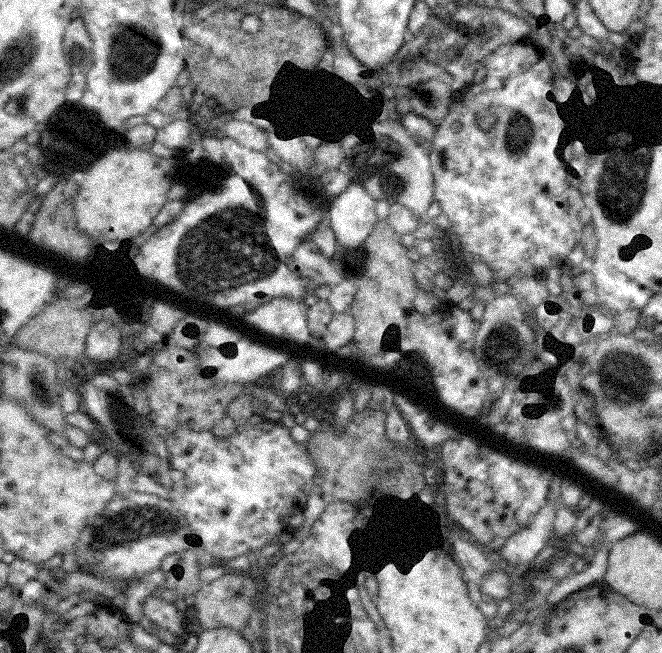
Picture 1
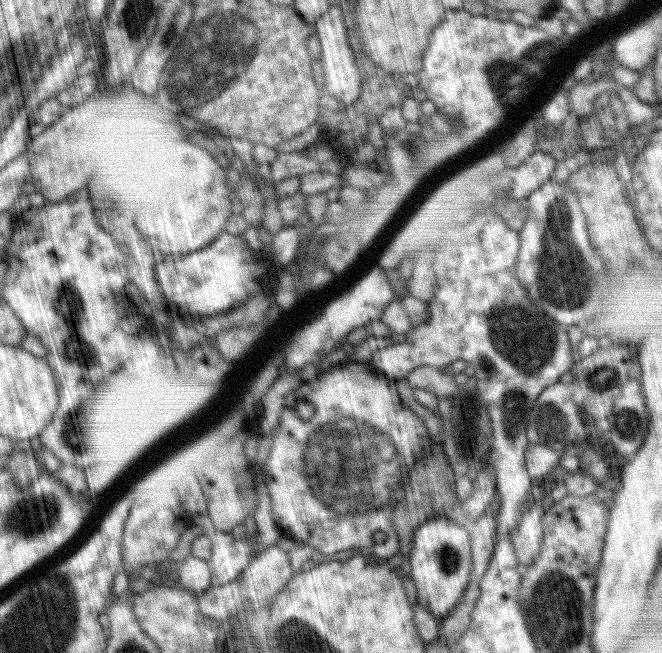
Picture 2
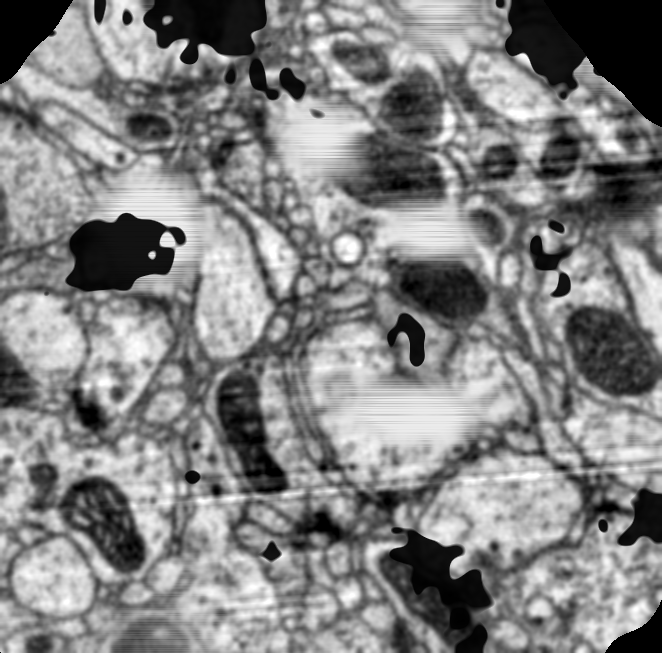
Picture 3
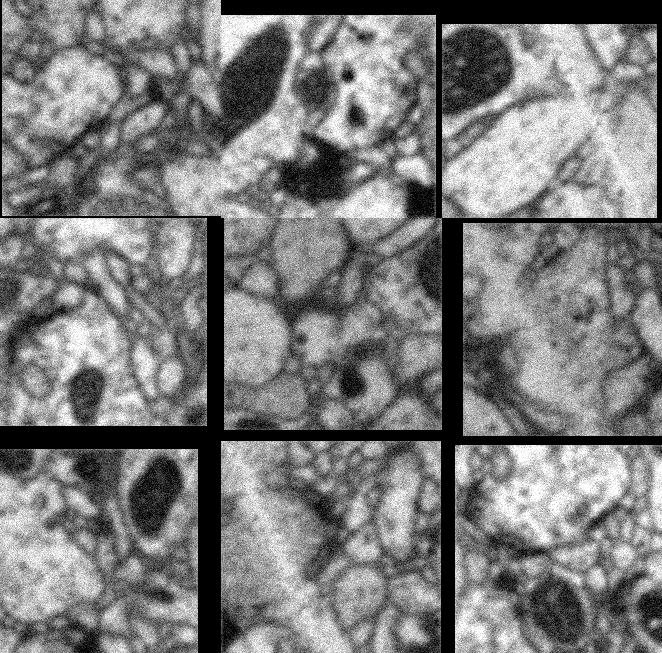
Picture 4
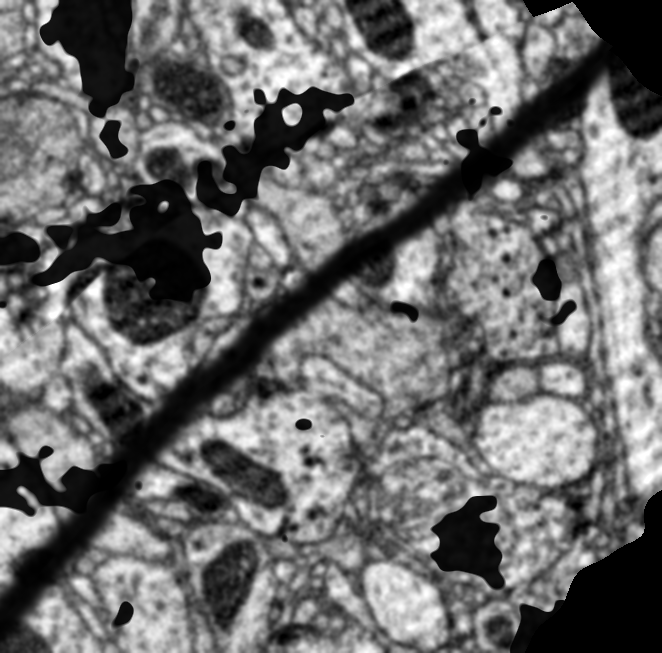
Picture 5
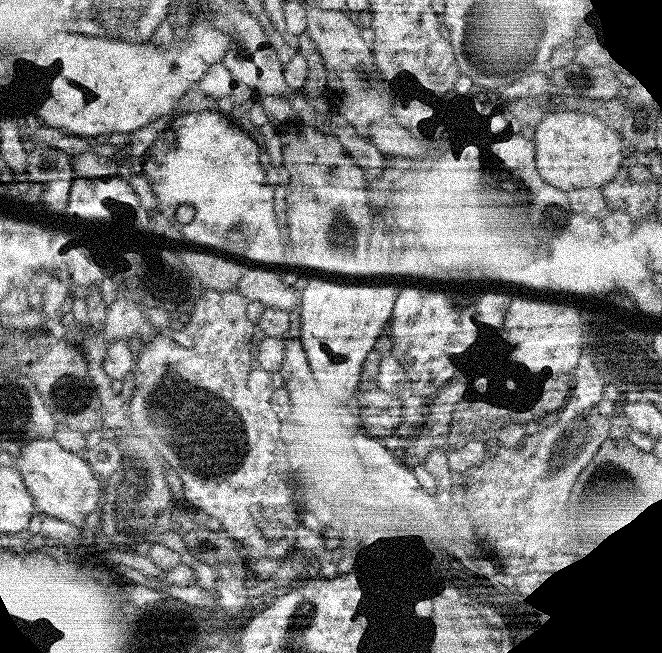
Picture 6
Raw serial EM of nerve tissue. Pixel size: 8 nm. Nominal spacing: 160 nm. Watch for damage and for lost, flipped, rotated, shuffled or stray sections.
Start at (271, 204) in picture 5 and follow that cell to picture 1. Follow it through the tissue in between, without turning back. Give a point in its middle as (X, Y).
(386, 288)

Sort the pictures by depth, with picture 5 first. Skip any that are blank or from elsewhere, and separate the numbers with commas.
5, 1, 4, 6, 3, 2

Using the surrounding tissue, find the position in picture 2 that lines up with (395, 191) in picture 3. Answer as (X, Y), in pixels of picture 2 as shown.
(503, 327)

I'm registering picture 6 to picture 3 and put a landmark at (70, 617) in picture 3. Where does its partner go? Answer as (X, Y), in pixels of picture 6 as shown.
(563, 105)

